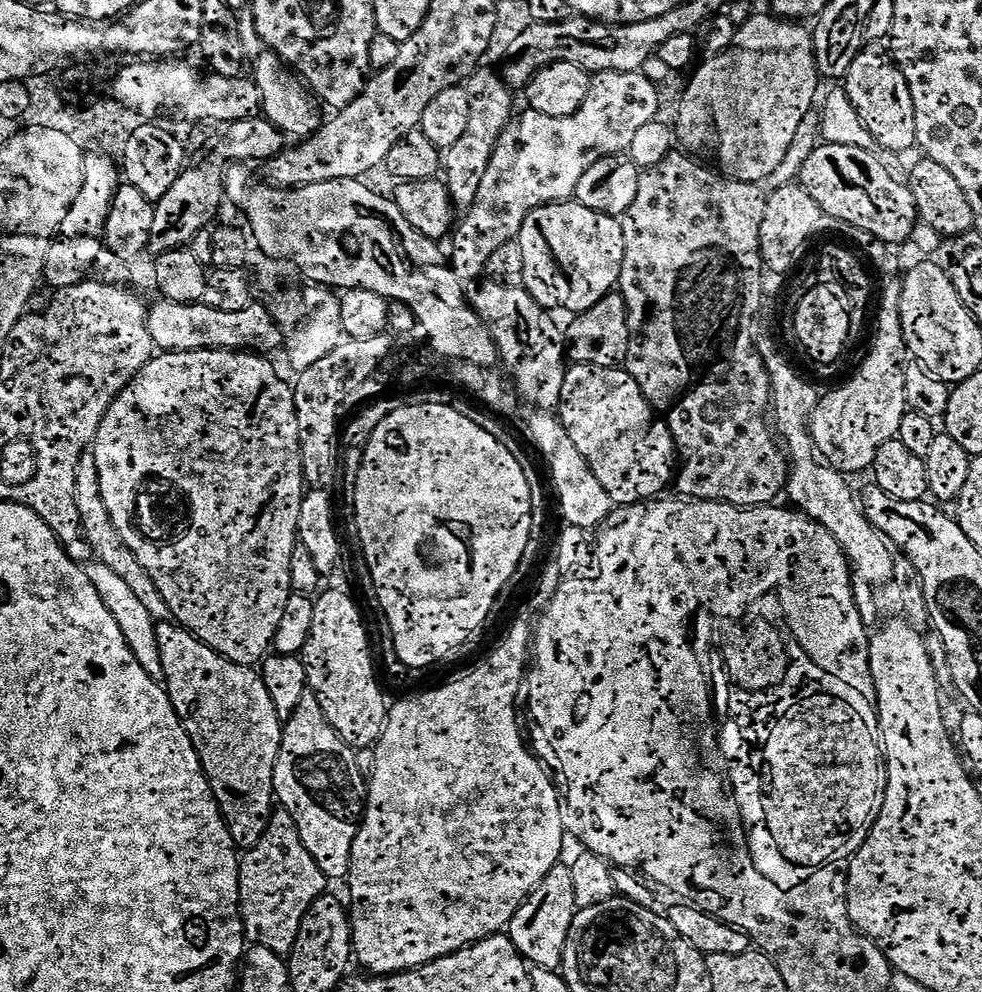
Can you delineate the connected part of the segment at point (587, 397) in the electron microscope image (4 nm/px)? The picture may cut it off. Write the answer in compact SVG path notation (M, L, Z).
M600 370L569 371L564 376L558 411L566 434L570 434L574 446L578 446L578 454L582 454L590 470L594 470L594 478L602 482L602 490L616 488L616 472L624 472L624 462L640 458L640 426L646 430L650 413L654 411L635 380L619 380L612 375L616 374L605 374Z

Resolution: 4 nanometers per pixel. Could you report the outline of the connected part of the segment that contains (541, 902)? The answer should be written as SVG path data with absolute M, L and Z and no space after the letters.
M558 866L537 886L510 925L511 942L529 965L545 972L554 972L561 967L559 964L563 962L564 951L568 948L568 935L576 920L576 908L576 877L569 869L567 872L564 866Z

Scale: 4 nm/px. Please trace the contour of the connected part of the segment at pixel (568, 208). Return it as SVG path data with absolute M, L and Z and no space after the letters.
M582 202L555 204L543 209L538 218L540 218L540 236L544 239L544 252L549 260L546 268L550 272L557 272L560 276L533 275L530 280L531 297L547 310L557 308L560 312L583 314L613 295L614 289L621 283L620 272L623 270L623 223L617 217L590 210Z

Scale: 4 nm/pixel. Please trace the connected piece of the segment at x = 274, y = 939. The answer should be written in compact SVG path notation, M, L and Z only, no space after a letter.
M288 826L285 832L278 833L272 841L270 840L263 845L264 853L257 860L245 859L240 865L240 910L243 912L247 939L255 947L287 957L296 947L296 939L304 930L310 916L308 911L315 906L316 899L330 888L330 881L322 874L322 870L318 870L318 862L310 858L310 850L306 850L306 846L300 841L300 834L295 827Z

